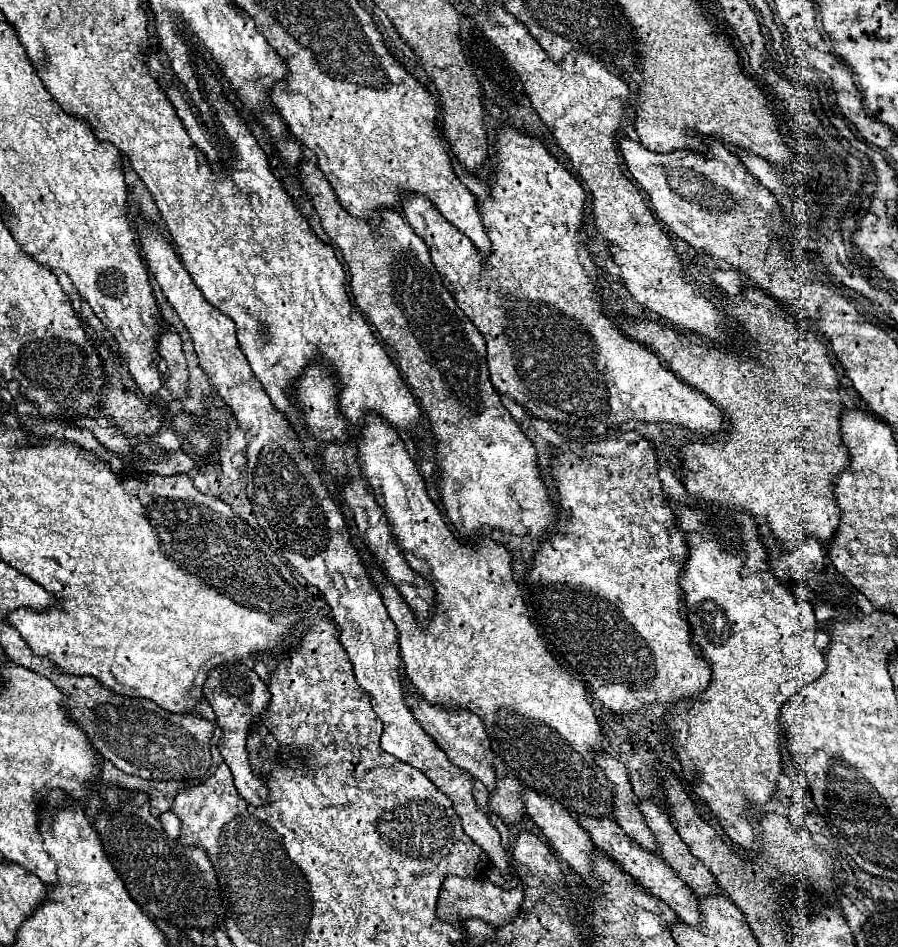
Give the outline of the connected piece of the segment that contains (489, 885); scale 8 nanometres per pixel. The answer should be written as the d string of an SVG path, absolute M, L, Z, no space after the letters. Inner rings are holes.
M447 876L437 898L437 918L443 922L463 922L479 918L493 926L501 926L503 922L509 922L517 914L521 900L523 900L523 890L519 886L513 890L503 890L501 886L495 886L489 878L473 880L473 878Z

